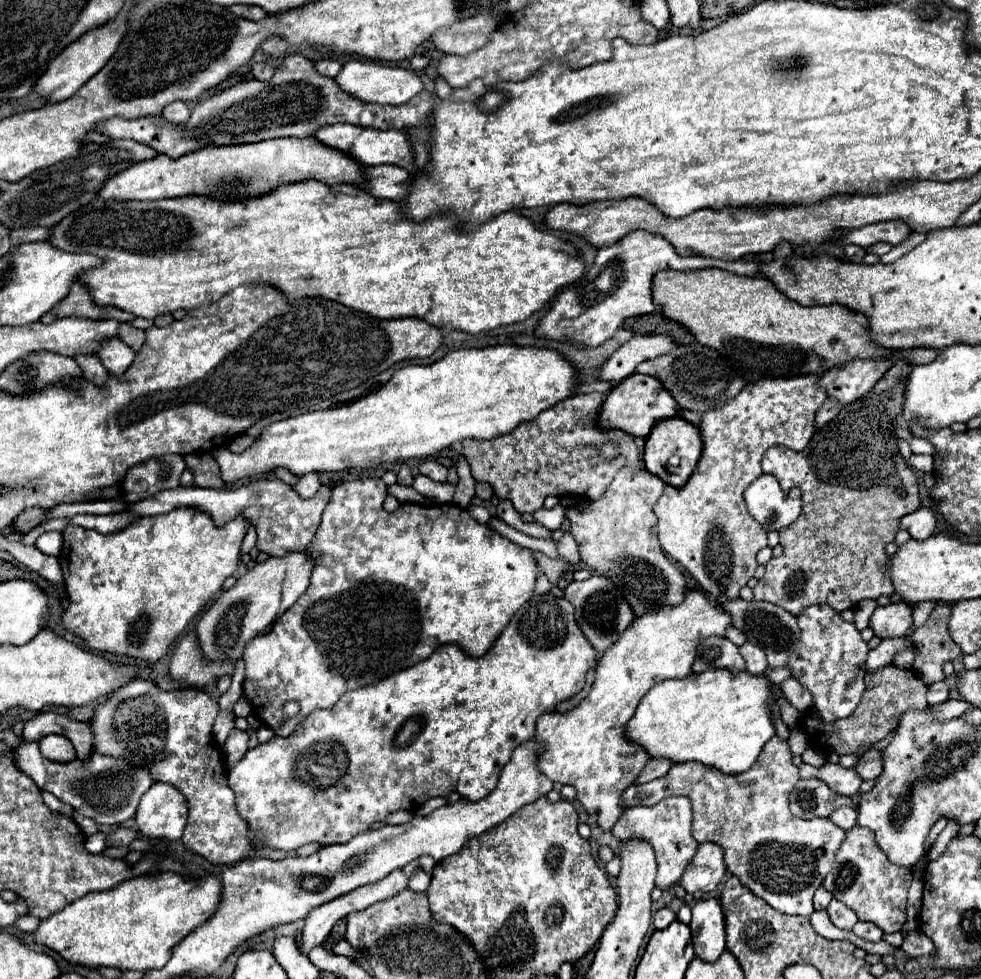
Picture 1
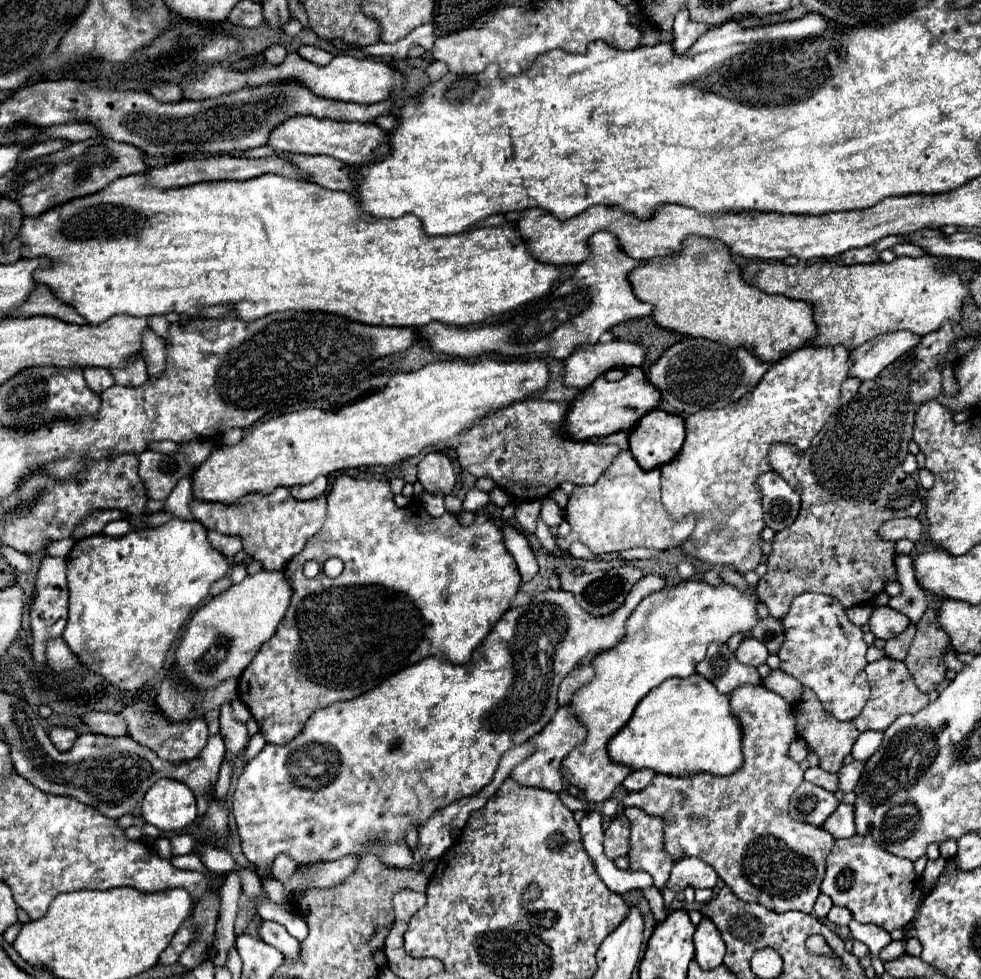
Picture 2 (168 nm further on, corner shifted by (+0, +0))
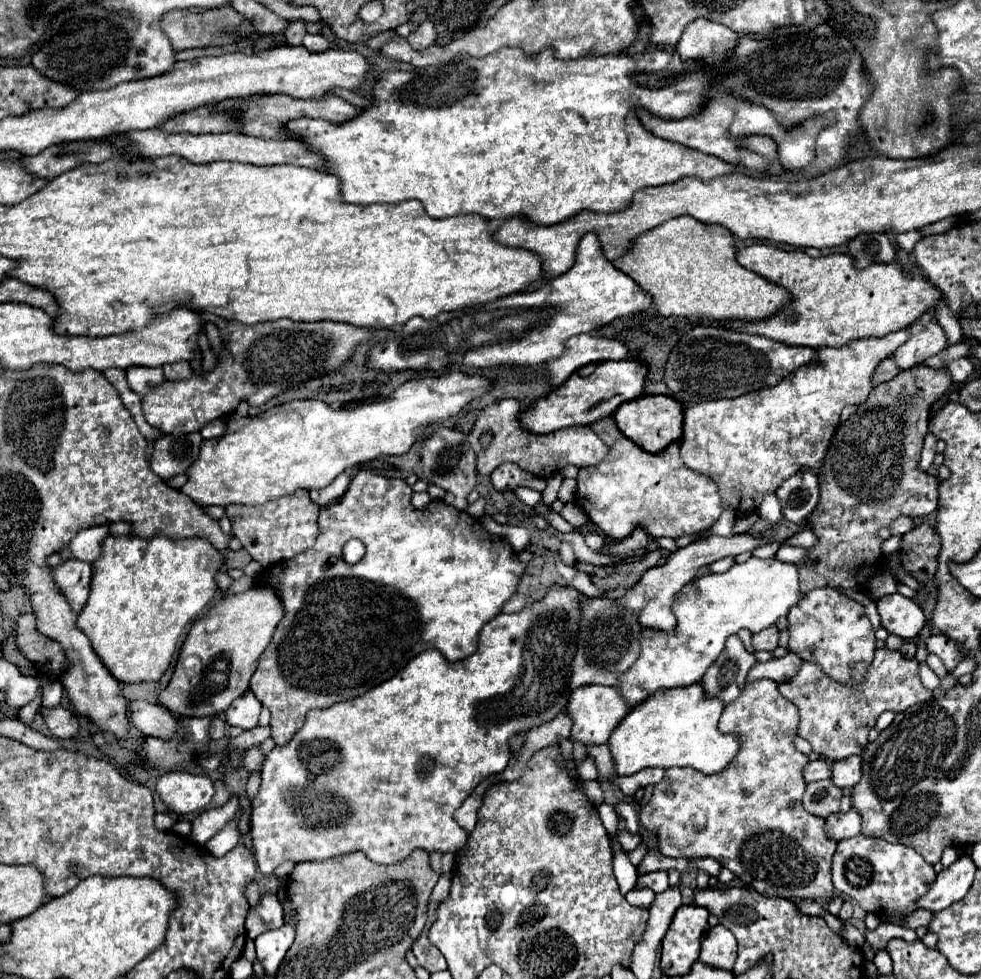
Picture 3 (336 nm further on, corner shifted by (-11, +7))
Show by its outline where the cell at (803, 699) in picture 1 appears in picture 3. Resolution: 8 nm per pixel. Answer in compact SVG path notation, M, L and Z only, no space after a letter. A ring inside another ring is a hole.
M788 653L780 659L770 659L766 663L756 663L746 677L746 683L750 681L758 681L758 679L772 679L776 683L784 683L790 681L796 673L798 673L798 665L802 663L802 659L794 653Z

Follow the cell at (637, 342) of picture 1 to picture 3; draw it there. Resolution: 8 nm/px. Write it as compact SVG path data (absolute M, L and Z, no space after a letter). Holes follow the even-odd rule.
M578 335L566 341L562 357L548 363L548 383L552 387L562 385L576 369L588 363L602 361L620 361L628 357L628 347L616 339L596 337L596 335Z

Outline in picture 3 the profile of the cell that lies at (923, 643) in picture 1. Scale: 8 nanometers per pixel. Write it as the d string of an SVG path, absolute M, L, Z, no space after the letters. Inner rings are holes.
M928 655L928 659L926 659L926 665L938 675L938 677L944 677L944 675L948 675L948 669L944 667L944 663L940 661L940 657L936 657L936 655Z

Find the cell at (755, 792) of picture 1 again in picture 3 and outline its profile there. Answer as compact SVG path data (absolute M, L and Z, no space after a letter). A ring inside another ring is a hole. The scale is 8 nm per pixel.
M762 679L748 683L740 697L724 707L718 723L718 729L740 741L740 749L728 767L714 775L704 775L692 767L670 767L660 785L654 785L650 803L642 807L640 823L656 835L658 851L674 859L716 859L750 889L766 897L802 901L830 895L834 891L830 869L836 843L826 837L824 819L808 813L800 803L807 786L802 781L802 769L808 757L794 747L796 727L798 709L780 695L774 681Z

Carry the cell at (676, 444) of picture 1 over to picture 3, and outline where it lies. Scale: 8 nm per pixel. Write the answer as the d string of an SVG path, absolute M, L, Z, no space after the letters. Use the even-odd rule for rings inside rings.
M642 395L638 399L622 403L614 411L612 417L616 421L616 427L630 441L634 441L638 447L642 447L644 451L650 451L650 453L658 453L666 445L670 445L672 441L678 441L682 437L682 425L684 425L682 417L684 417L684 411L682 411L680 403L674 397L666 397L666 395Z

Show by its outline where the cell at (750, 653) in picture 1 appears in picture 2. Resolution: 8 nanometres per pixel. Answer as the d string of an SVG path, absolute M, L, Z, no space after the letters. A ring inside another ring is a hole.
M749 636L749 638L745 638L745 640L741 642L741 646L737 648L735 656L739 658L741 664L747 664L747 666L755 666L755 668L757 668L757 666L765 664L769 652L767 652L765 644L761 644L759 640L755 640L755 638Z

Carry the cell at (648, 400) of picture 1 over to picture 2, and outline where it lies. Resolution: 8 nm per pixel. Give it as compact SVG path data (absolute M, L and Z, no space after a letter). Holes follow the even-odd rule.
M623 368L625 378L611 382L605 376L599 376L591 388L583 390L577 400L571 404L571 412L567 416L567 432L575 436L575 440L589 440L599 436L609 436L615 432L631 432L647 412L655 410L661 402L661 392L647 380L641 368Z

